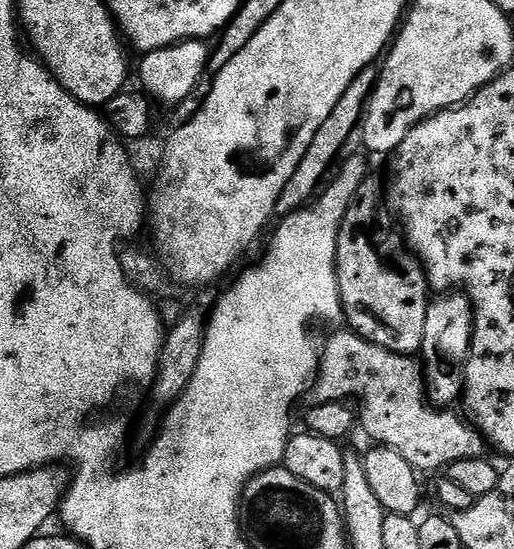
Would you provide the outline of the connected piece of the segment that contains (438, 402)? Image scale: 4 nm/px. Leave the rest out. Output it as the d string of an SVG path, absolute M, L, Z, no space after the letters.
M449 291L437 296L426 311L426 327L422 334L422 376L428 403L435 409L451 410L464 396L464 372L472 354L474 315L467 296L460 291Z

